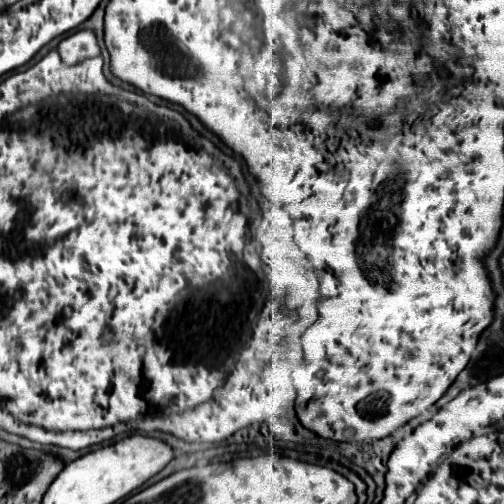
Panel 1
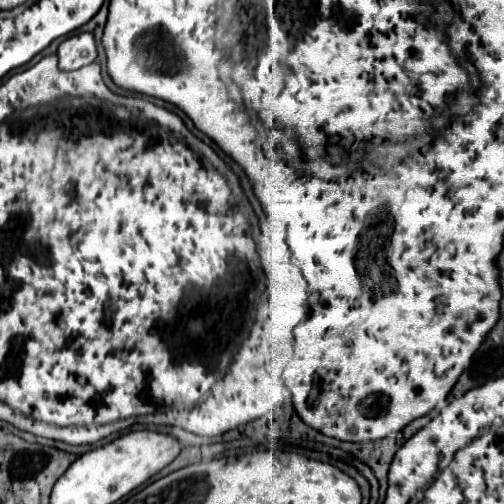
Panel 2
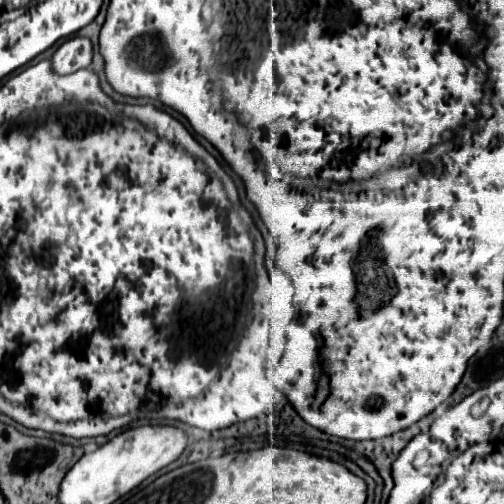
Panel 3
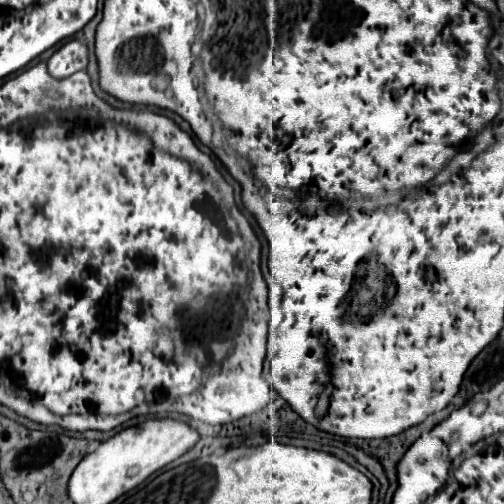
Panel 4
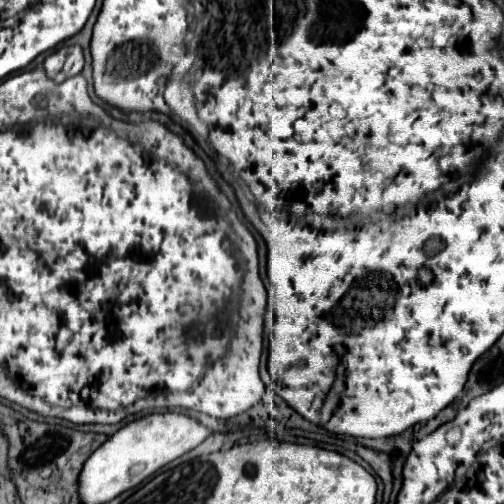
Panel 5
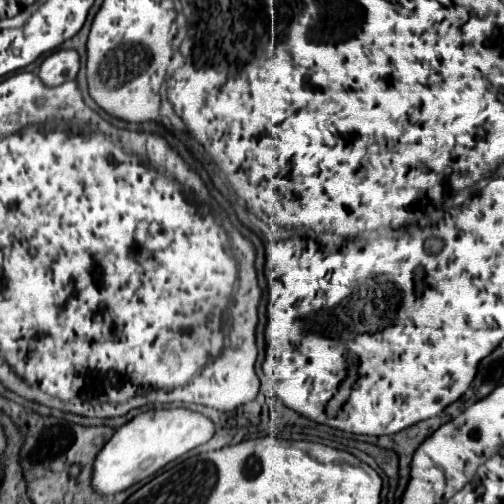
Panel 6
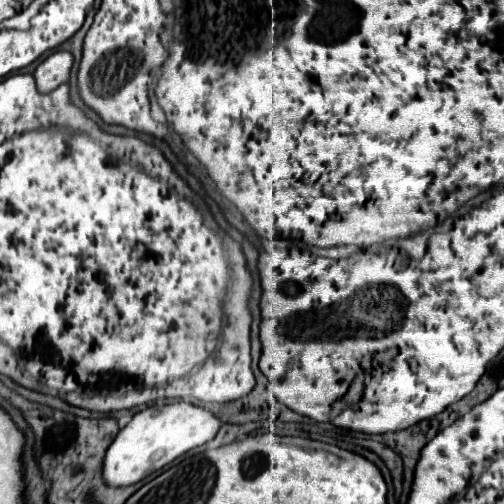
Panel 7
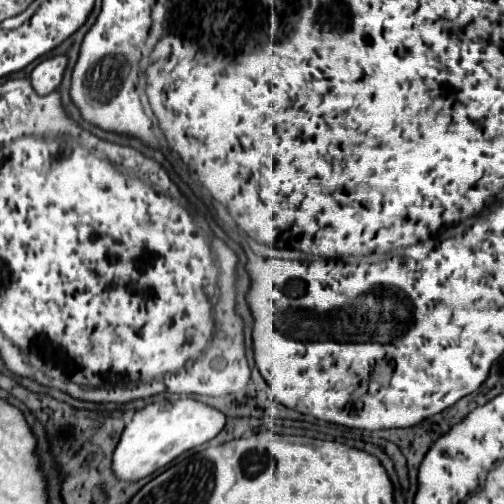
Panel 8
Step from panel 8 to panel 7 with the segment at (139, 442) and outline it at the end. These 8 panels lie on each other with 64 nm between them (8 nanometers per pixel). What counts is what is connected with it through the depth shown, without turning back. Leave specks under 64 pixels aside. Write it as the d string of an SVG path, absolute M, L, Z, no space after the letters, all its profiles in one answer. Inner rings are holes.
M188 402L148 406L146 410L134 414L132 422L118 432L112 446L108 448L104 458L104 480L112 486L136 484L146 476L162 470L184 452L212 440L220 426L222 422L218 416Z

